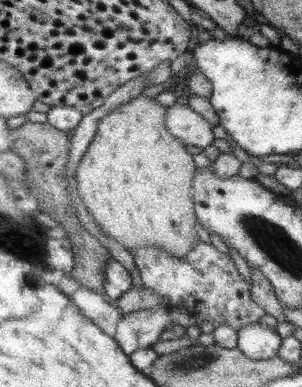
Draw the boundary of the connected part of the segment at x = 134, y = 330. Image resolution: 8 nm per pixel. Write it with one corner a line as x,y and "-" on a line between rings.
163,307
131,313
117,325
113,339
127,355
152,347
167,325
173,324
171,314
169,309

